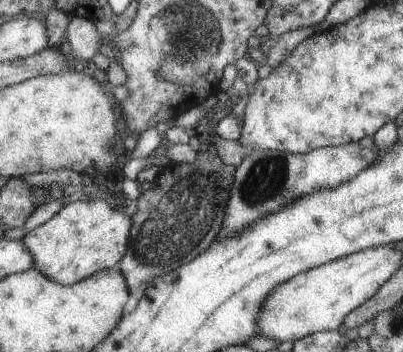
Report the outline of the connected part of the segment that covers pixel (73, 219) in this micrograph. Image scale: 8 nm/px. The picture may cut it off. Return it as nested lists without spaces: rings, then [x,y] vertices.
[[[105,199],[64,204],[42,224],[27,229],[20,245],[32,255],[32,269],[60,285],[70,285],[96,273],[116,266],[124,255],[130,216],[112,209]]]

